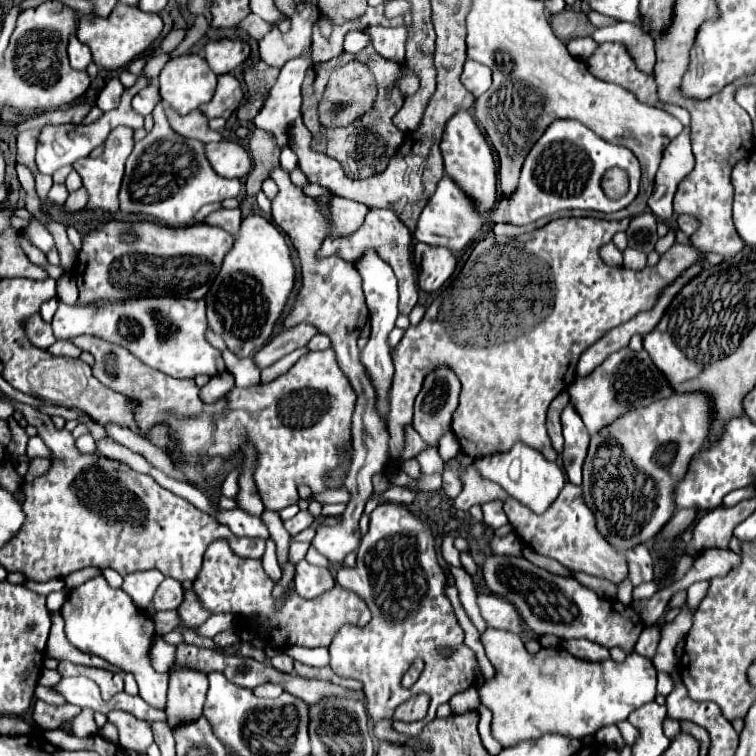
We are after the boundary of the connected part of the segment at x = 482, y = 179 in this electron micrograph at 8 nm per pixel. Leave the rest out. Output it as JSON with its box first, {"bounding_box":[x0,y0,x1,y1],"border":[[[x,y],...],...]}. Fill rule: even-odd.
{"bounding_box":[441,111,497,213],"border":[[[461,111],[447,121],[441,141],[441,153],[445,161],[445,175],[453,177],[455,185],[463,187],[463,191],[467,193],[467,197],[471,197],[479,213],[489,211],[497,201],[497,167],[491,145],[487,143],[487,137],[481,133],[469,111]]]}

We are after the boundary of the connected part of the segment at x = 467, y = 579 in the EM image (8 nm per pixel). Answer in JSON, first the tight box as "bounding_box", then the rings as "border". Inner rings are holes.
{"bounding_box":[448,566,487,633],"border":[[[448,566],[450,574],[455,577],[455,587],[459,589],[459,597],[461,597],[461,603],[467,611],[467,615],[471,617],[473,625],[479,629],[479,633],[483,629],[487,629],[487,623],[483,621],[481,613],[479,613],[479,605],[477,605],[477,593],[475,593],[475,587],[473,587],[473,581],[471,581],[471,575],[467,571],[463,571],[463,568],[455,568]]]}

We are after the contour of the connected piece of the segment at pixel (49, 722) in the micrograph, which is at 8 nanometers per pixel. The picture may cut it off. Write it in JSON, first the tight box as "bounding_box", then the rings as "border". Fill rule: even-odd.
{"bounding_box":[33,701,81,731],"border":[[[37,701],[33,707],[33,721],[39,729],[51,731],[51,729],[57,729],[63,723],[71,721],[79,711],[81,711],[81,707],[77,707],[77,705],[53,707],[53,705],[47,705],[43,701]]]}

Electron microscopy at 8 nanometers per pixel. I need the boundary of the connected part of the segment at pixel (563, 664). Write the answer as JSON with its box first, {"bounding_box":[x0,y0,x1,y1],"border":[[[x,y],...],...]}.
{"bounding_box":[479,627,657,747],"border":[[[491,627],[481,635],[481,641],[483,641],[489,661],[495,667],[495,677],[483,683],[483,687],[479,689],[479,697],[481,697],[481,703],[487,709],[491,709],[491,713],[493,713],[491,735],[503,747],[517,745],[519,741],[533,741],[547,733],[583,739],[585,735],[597,733],[597,729],[605,727],[605,725],[625,721],[631,711],[653,701],[657,695],[657,689],[655,689],[657,671],[655,671],[653,663],[639,653],[627,655],[627,659],[623,663],[613,663],[613,659],[597,661],[597,663],[583,661],[583,659],[573,657],[563,647],[555,647],[555,649],[549,647],[549,649],[541,649],[535,655],[529,655],[523,641],[519,639],[519,635],[515,635],[511,631],[491,629]]]}

